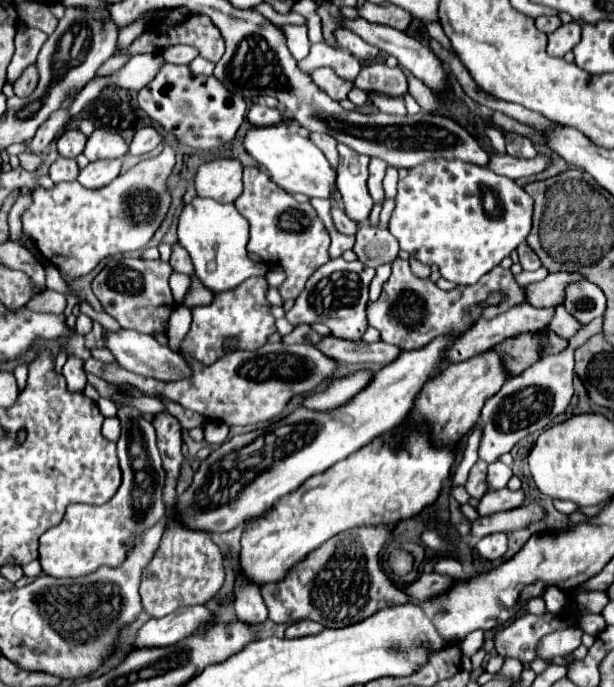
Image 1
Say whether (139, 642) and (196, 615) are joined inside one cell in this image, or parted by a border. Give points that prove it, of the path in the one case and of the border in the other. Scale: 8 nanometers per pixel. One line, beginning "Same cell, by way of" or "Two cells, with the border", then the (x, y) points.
Same cell, by way of (162, 638)

